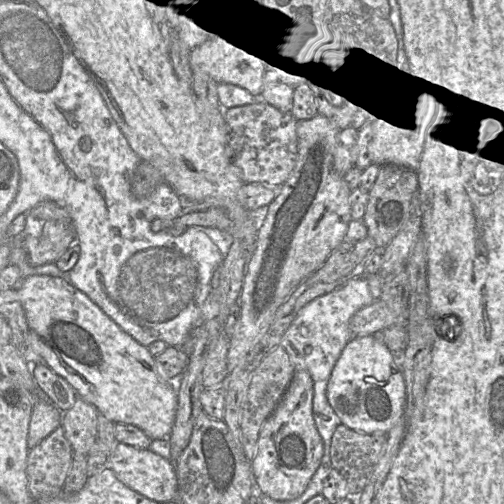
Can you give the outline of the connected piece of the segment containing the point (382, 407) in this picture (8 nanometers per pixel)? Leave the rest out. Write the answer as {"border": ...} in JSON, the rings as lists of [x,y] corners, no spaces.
{"border":[[[373,335],[352,338],[335,363],[326,389],[328,403],[342,425],[368,434],[386,433],[401,418],[406,418],[406,388],[401,366],[395,363],[387,345]]]}

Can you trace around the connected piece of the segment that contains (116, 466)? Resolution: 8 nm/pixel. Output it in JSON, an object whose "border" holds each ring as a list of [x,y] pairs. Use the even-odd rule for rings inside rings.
{"border":[[[116,443],[110,452],[108,466],[123,484],[150,500],[161,503],[179,500],[178,477],[174,463],[150,449],[138,449],[124,443]]]}

